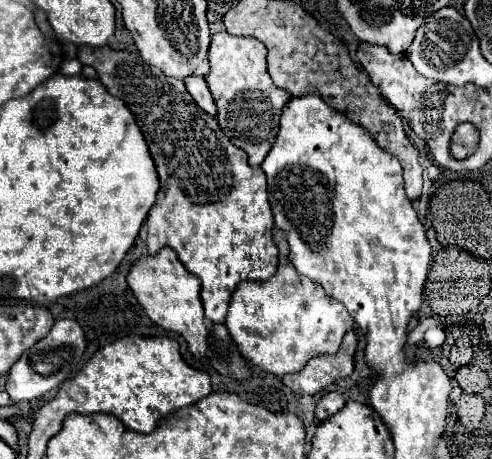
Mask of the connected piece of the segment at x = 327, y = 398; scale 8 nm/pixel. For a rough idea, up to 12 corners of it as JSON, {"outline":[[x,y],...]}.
{"outline":[[328,392],[316,406],[316,418],[326,420],[346,406],[340,392]]}

